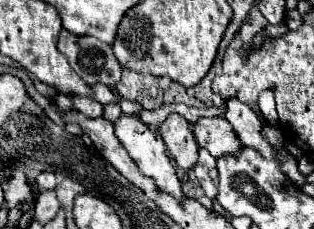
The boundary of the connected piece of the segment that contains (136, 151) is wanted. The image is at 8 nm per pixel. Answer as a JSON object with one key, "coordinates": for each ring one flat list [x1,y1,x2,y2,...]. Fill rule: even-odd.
{"coordinates":[[121,115,115,123,115,135,121,141,121,145,127,149,127,153,131,155,131,159,135,161,135,165,139,167,139,171,143,175,149,175,155,179,155,183,159,185,159,189,163,189,165,193,171,193,175,199,183,199,183,191,181,191,181,183,175,175,175,167,171,165,171,159,167,157,165,151,165,143,163,139,149,129,149,125,145,125,137,115]]}

